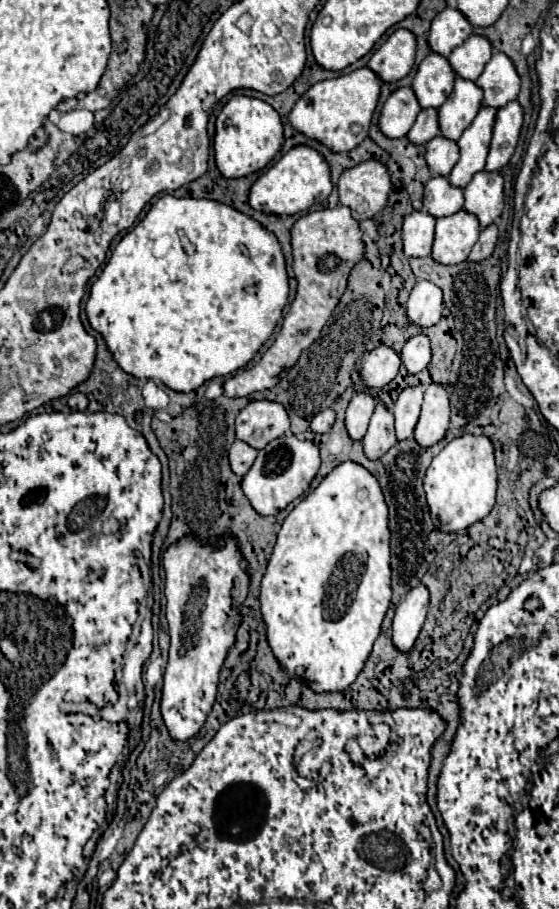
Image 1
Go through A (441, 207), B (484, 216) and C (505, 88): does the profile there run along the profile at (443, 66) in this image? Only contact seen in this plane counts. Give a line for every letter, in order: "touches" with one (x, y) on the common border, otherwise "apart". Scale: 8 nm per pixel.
A: apart
B: apart
C: apart

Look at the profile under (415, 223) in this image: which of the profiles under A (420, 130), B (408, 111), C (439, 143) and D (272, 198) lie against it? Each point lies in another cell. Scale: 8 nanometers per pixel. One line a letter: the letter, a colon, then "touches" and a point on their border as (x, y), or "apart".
A: apart
B: apart
C: apart
D: apart

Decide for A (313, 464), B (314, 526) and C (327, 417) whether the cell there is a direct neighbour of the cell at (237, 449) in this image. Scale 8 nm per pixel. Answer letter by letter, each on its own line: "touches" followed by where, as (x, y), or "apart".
A: touches (252, 464)
B: apart
C: apart

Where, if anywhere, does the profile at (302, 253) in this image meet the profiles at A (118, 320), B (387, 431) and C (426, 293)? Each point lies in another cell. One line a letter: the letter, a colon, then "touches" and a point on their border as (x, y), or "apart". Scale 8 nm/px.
A: touches (232, 374)
B: apart
C: apart

